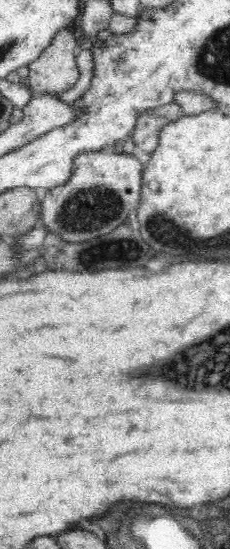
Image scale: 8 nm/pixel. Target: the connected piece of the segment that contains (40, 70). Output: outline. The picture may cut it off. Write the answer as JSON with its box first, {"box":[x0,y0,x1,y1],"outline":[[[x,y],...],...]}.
{"box":[28,29,80,94],"outline":[[[67,29],[60,30],[50,46],[28,67],[28,86],[34,94],[57,94],[70,90],[80,76],[74,34]]]}

